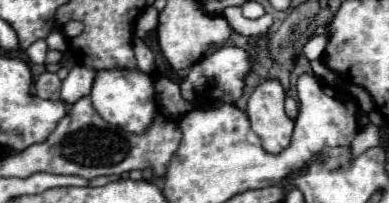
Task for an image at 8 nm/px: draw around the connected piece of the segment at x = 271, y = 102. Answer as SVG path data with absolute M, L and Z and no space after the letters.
M268 79L258 85L248 99L248 119L252 131L262 139L264 151L282 153L294 133L294 121L284 113L284 87L278 79Z

